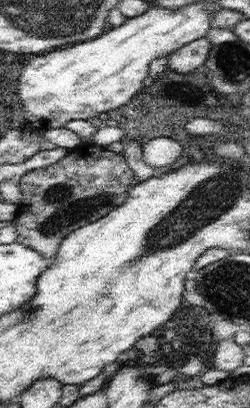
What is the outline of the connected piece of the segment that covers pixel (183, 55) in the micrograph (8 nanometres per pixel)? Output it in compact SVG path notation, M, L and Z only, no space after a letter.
M208 36L191 41L167 56L168 69L176 69L178 73L196 72L204 66L212 44Z

